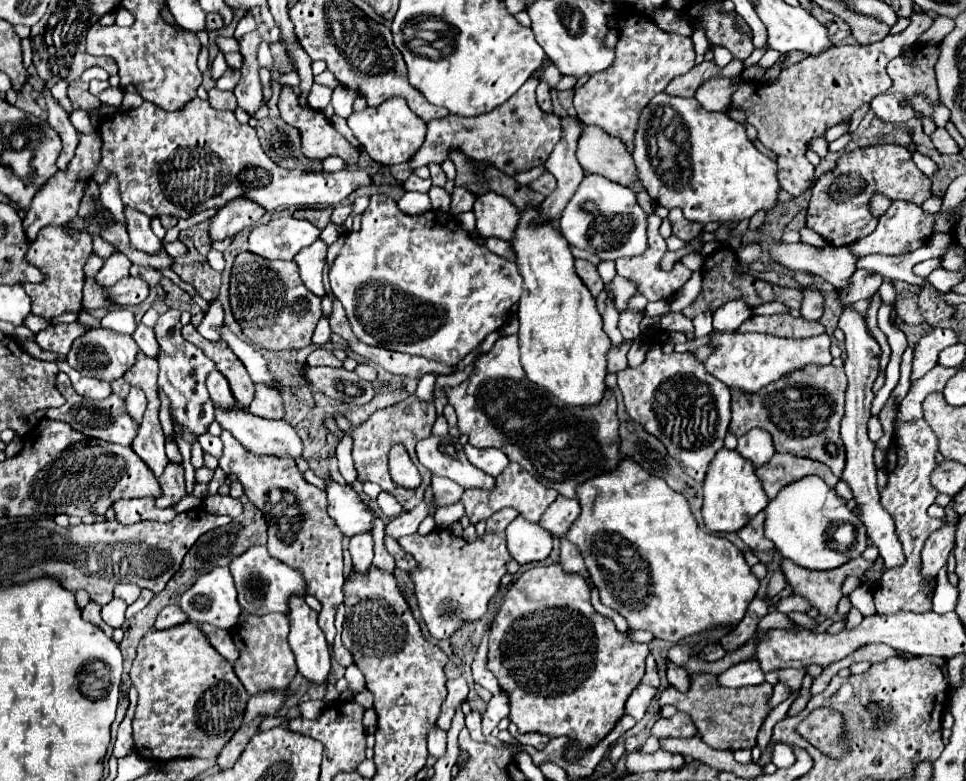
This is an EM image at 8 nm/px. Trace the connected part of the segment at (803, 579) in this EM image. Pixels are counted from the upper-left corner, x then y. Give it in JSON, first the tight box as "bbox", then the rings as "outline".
{"bbox":[781,558,873,616],"outline":[[[865,558],[849,560],[841,568],[835,568],[829,572],[813,572],[813,570],[801,568],[789,560],[783,560],[783,564],[781,564],[783,574],[787,576],[787,582],[793,588],[793,594],[807,598],[823,616],[831,616],[837,612],[837,602],[843,596],[843,592],[841,592],[843,580],[847,576],[861,578],[871,566],[873,566],[873,562],[869,562]]]}

